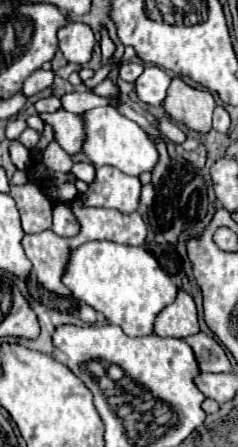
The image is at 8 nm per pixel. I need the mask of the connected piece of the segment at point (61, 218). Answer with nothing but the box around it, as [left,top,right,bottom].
[51,204,77,238]

